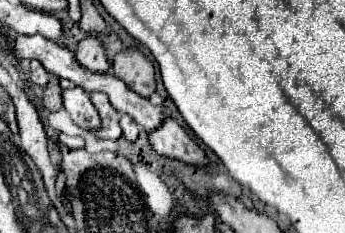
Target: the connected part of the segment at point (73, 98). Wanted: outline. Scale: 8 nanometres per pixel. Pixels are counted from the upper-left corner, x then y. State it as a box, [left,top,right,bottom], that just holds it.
[63,87,101,131]

